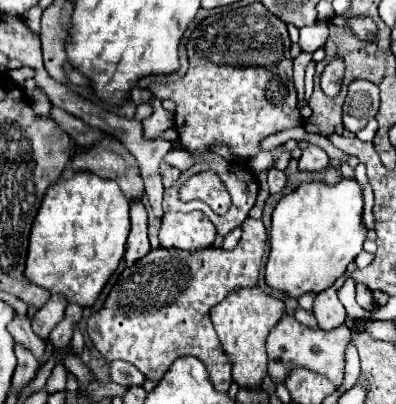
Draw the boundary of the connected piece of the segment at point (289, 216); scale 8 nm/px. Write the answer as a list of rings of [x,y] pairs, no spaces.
[[[342,179],[336,185],[320,183],[304,183],[296,191],[284,195],[272,213],[272,229],[270,229],[270,255],[264,271],[266,285],[278,289],[294,299],[306,293],[320,293],[334,285],[334,281],[344,275],[350,261],[362,251],[362,243],[366,239],[366,227],[362,223],[362,187],[356,179]]]

